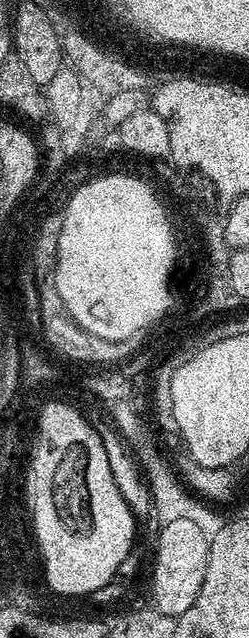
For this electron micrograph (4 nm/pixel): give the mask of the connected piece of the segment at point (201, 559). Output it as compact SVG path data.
M179 519L163 526L156 541L156 566L152 569L152 601L155 612L178 618L198 599L202 579L206 579L209 534L200 530L199 520Z

